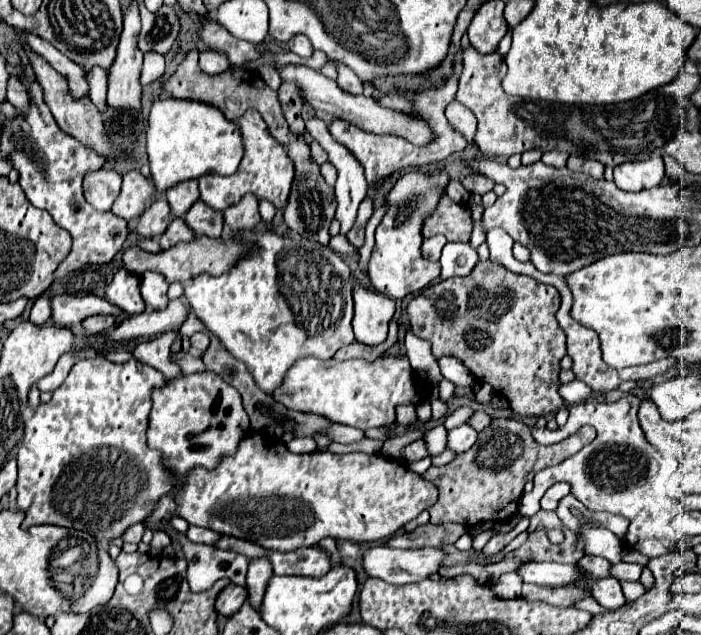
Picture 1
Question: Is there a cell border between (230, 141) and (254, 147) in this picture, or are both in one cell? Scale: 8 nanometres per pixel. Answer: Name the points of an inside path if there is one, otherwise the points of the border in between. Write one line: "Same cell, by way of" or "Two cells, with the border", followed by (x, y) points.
Two cells, with the border (236, 171), (239, 169), (239, 164), (241, 163), (241, 160), (244, 156), (243, 135), (240, 133), (239, 125), (236, 122)

